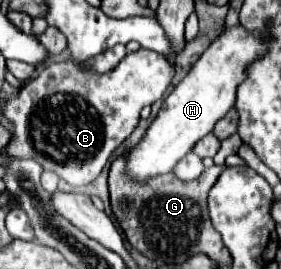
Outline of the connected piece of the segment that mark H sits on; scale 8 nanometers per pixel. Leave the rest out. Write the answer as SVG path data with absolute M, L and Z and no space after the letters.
M241 26L225 28L225 32L221 32L221 36L215 38L193 64L189 74L163 100L157 118L151 122L141 142L127 154L125 174L135 184L145 186L151 178L173 172L175 164L233 108L237 86L245 78L245 68L261 56L261 52L265 52L265 36L245 32Z

